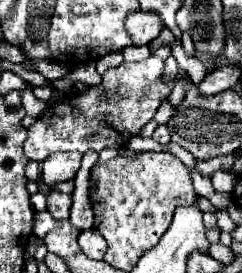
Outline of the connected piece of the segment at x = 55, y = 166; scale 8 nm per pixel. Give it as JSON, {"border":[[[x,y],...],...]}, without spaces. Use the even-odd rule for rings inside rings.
{"border":[[[63,152],[47,156],[47,160],[41,162],[41,180],[47,186],[55,186],[57,182],[75,178],[79,166],[81,166],[83,154],[79,152]]]}

